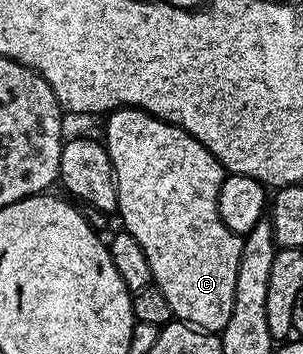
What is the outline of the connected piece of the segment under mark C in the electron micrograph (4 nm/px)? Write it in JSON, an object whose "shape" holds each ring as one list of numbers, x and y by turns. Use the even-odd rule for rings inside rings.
{"shape":[[112,110,105,121,107,127,101,138,113,164,119,201,117,218,123,221,122,229,128,230,133,240,141,244,141,252,149,259,153,284,165,292,172,315,189,326,221,332,229,324,229,316,233,316,237,264,241,264,243,247,243,238,225,228,217,212,217,196,225,177,222,164,192,134,144,110]]}

